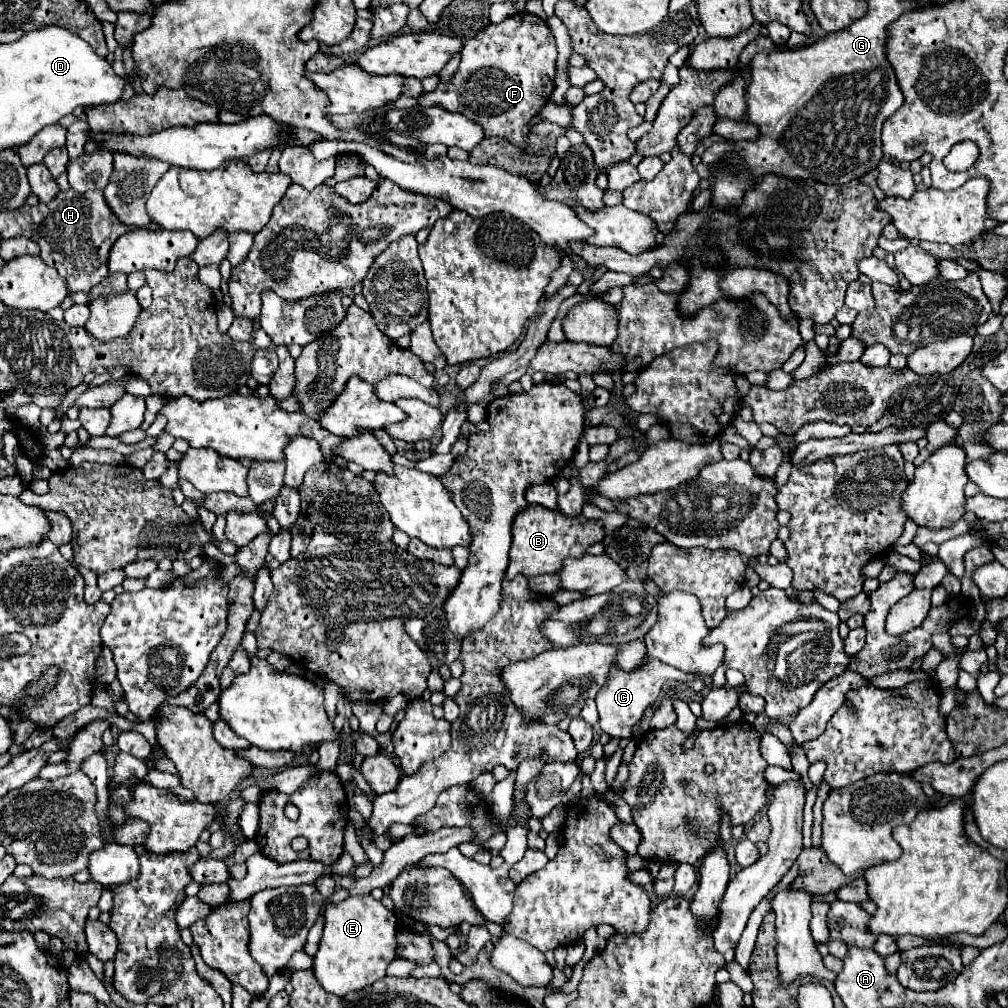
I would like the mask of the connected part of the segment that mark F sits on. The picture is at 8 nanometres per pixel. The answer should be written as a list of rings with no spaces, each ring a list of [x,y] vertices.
[[[516,13],[502,23],[492,23],[476,37],[466,39],[458,71],[430,93],[420,95],[420,105],[438,105],[458,111],[480,123],[488,137],[504,137],[522,153],[528,153],[532,119],[548,103],[554,91],[556,39],[548,23],[538,15]]]

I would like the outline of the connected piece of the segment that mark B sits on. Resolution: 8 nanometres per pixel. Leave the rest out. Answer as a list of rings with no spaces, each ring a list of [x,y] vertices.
[[[530,505],[520,515],[516,515],[512,525],[512,549],[510,563],[506,569],[506,579],[514,579],[518,573],[532,575],[548,575],[558,573],[562,569],[562,561],[568,557],[582,557],[586,549],[604,539],[604,527],[598,521],[588,521],[586,517],[566,517],[562,511],[546,511],[546,507]]]

